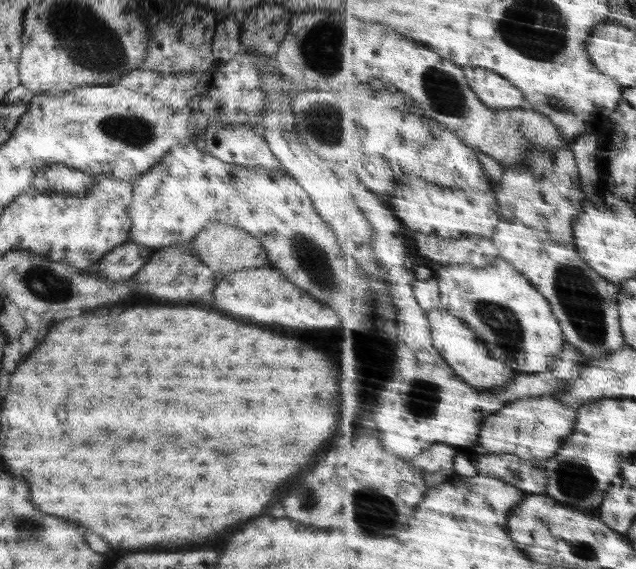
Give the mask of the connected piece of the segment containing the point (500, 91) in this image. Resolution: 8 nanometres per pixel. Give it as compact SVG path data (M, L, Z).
M465 66L464 70L471 88L487 106L514 109L525 103L524 92L503 75L483 67Z

